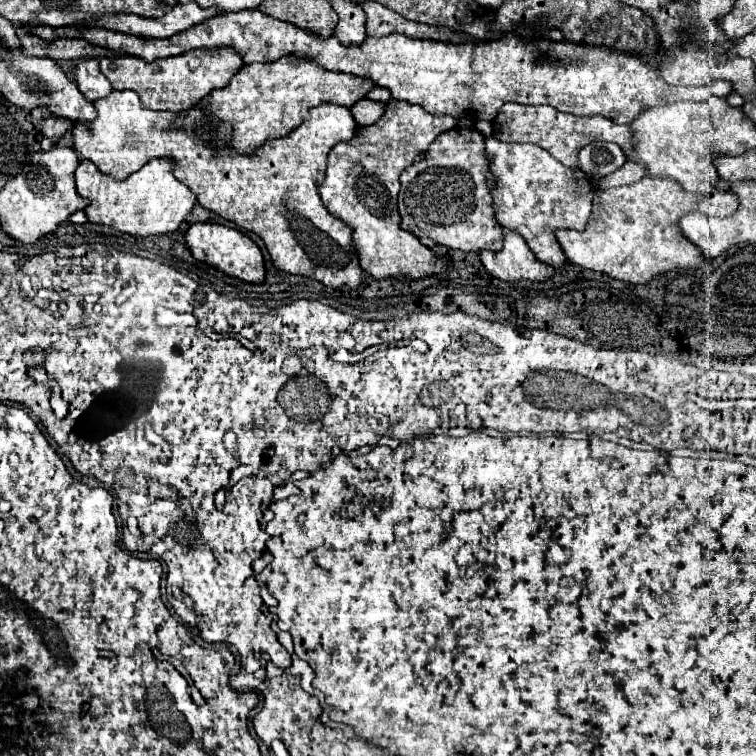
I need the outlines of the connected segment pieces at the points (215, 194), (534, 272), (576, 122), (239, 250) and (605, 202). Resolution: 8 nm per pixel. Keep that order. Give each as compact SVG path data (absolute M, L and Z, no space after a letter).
M112 90L110 96L96 100L94 108L98 112L96 120L76 122L72 138L76 152L94 162L100 172L112 174L116 180L124 180L152 158L174 158L174 176L196 194L198 202L204 208L216 212L218 216L234 222L236 226L260 236L276 268L292 274L312 276L330 288L338 288L342 284L358 288L362 284L364 270L360 268L358 254L352 248L352 228L346 228L346 224L340 218L332 216L326 210L316 188L316 182L322 182L324 178L326 156L330 148L338 142L350 140L356 132L356 120L350 108L340 104L320 104L310 110L310 120L304 120L298 128L294 128L282 138L268 140L250 154L234 152L234 148L230 148L228 144L232 128L226 122L220 122L220 118L210 116L208 110L202 110L198 106L192 106L184 114L166 110L156 112L144 108L134 90Z
M506 230L504 248L500 252L482 250L480 260L484 268L500 280L534 280L540 282L554 274L554 268L540 262L528 248L528 244L514 230Z
M508 102L500 108L498 116L494 118L494 138L502 142L532 142L540 148L548 150L558 162L562 162L568 168L578 166L578 152L592 140L610 140L622 146L622 150L630 150L630 128L618 126L604 116L574 116L566 112L558 112L550 106L530 106L530 104L518 104Z
M196 222L190 224L184 232L186 244L196 260L202 260L218 270L222 270L228 276L240 278L244 282L264 282L264 260L260 248L240 230L228 228L222 224L208 224L208 222Z
M644 176L642 180L628 184L628 186L618 186L618 188L608 188L608 190L596 190L594 192L594 208L592 216L582 232L578 230L556 230L556 238L566 254L566 258L578 266L584 266L588 270L596 270L608 276L614 276L624 282L632 284L646 284L652 280L654 274L668 272L674 268L698 268L706 264L708 260L704 254L690 244L682 232L678 232L678 218L688 214L688 212L704 212L706 216L716 216L716 218L726 218L734 214L738 208L738 196L732 192L716 192L714 196L710 194L690 194L682 190L682 186L674 180L668 178L648 178Z

